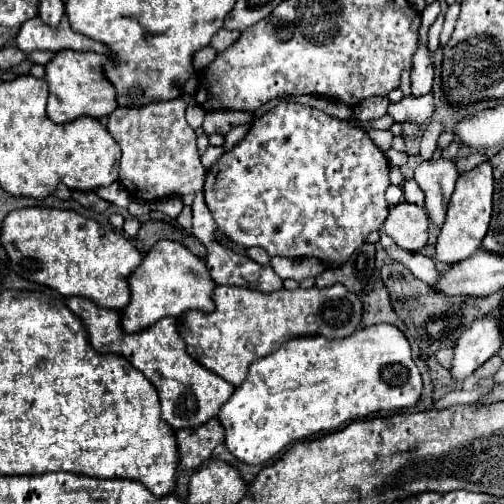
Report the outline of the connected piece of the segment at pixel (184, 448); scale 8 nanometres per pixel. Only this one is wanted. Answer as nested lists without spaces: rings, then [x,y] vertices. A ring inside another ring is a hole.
[[[211,418],[199,428],[177,430],[175,438],[179,450],[179,468],[195,470],[213,454],[219,444],[223,444],[223,426],[217,418]]]

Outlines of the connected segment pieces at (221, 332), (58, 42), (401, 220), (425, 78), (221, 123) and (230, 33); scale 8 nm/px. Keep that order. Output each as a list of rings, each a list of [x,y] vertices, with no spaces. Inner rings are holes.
[[[217,286],[213,290],[215,310],[205,314],[199,310],[185,312],[179,318],[179,334],[185,338],[187,352],[207,370],[219,374],[233,386],[239,386],[249,370],[249,364],[275,352],[287,338],[295,336],[325,336],[345,338],[361,324],[363,302],[345,286],[331,288],[297,288],[275,290],[263,294],[243,286]]]
[[[63,16],[57,28],[51,28],[43,24],[39,18],[31,18],[23,24],[19,36],[17,36],[17,46],[25,54],[31,54],[35,50],[49,50],[49,52],[59,52],[65,48],[73,50],[93,50],[99,54],[109,54],[107,46],[101,42],[95,42],[83,34],[77,34],[71,30],[67,18]]]
[[[403,202],[391,206],[383,228],[401,248],[411,252],[419,252],[429,240],[429,218],[425,210],[415,204]]]
[[[425,26],[419,28],[419,48],[413,56],[413,68],[411,68],[411,94],[423,96],[431,92],[433,84],[433,66],[429,58],[429,48],[427,48],[427,30]]]
[[[213,110],[213,112],[205,114],[203,130],[205,130],[205,134],[227,134],[227,130],[231,130],[239,124],[249,124],[251,118],[253,118],[253,112]]]
[[[221,28],[213,40],[211,40],[211,46],[217,50],[217,52],[223,52],[227,46],[231,46],[235,40],[239,38],[239,32],[237,30],[227,30],[227,28]]]

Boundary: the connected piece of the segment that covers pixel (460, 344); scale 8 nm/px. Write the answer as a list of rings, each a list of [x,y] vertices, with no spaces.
[[[485,316],[473,322],[455,344],[451,378],[459,382],[469,378],[477,370],[477,366],[499,352],[501,344],[503,336],[499,332],[499,320],[495,316]]]

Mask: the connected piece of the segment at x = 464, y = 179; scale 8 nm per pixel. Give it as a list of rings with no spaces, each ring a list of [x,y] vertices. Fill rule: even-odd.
[[[483,162],[469,172],[463,172],[457,180],[455,192],[447,208],[445,224],[441,226],[435,244],[437,260],[455,264],[459,260],[469,258],[473,252],[477,252],[491,222],[491,208],[493,208],[493,166],[489,162]]]

